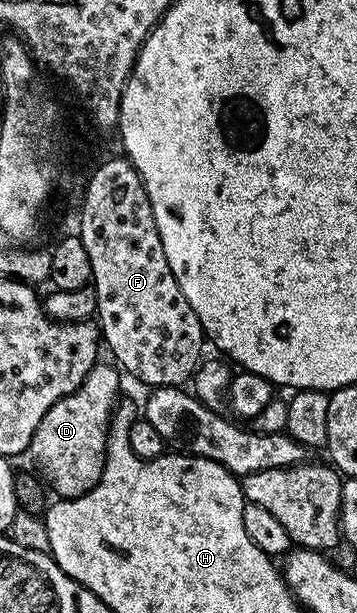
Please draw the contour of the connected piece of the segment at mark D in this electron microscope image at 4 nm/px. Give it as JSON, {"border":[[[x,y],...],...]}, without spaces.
{"border":[[[96,363],[90,374],[86,374],[82,386],[78,386],[74,394],[54,402],[54,406],[46,410],[46,418],[42,418],[38,430],[34,430],[34,438],[30,442],[27,455],[32,456],[36,463],[35,471],[39,479],[49,489],[52,487],[57,492],[57,497],[71,498],[86,494],[102,478],[108,417],[121,395],[121,373],[111,363],[108,364]]]}

